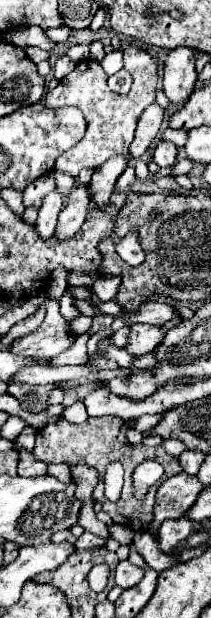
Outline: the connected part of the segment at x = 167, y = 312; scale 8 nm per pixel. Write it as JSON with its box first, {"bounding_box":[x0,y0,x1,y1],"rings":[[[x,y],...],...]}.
{"bounding_box":[111,299,179,331],"rings":[[[159,299],[147,301],[137,313],[131,313],[127,317],[117,317],[111,323],[111,331],[117,331],[123,325],[131,325],[131,323],[149,323],[149,325],[163,325],[167,321],[179,319],[179,311],[171,305],[171,303],[161,303]]]}

